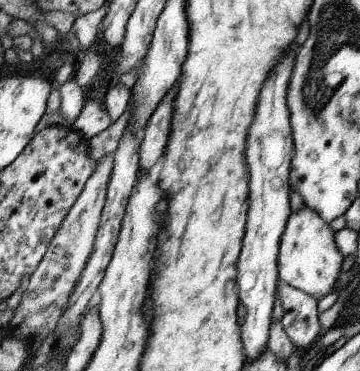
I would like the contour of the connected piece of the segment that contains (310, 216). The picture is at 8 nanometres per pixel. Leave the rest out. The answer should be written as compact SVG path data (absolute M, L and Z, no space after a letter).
M310 207L293 212L282 233L281 247L278 249L279 279L294 288L322 299L334 289L340 278L343 253L338 249L331 226Z

